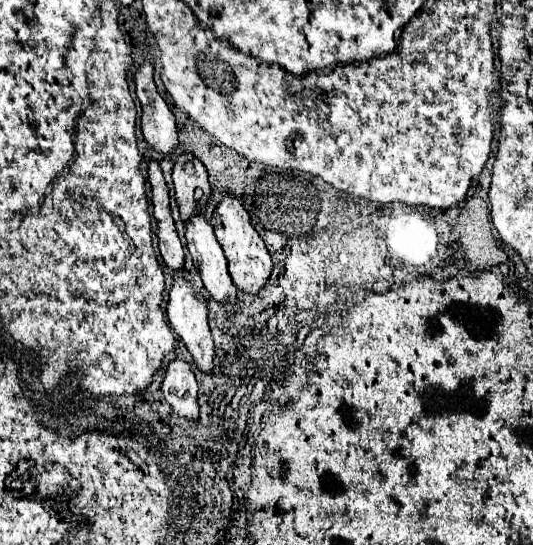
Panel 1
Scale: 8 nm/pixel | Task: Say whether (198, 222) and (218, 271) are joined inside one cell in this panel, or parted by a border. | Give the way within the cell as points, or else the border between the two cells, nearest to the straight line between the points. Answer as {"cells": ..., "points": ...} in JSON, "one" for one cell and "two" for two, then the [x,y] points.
{"cells":"one","points":[[204,248]]}

